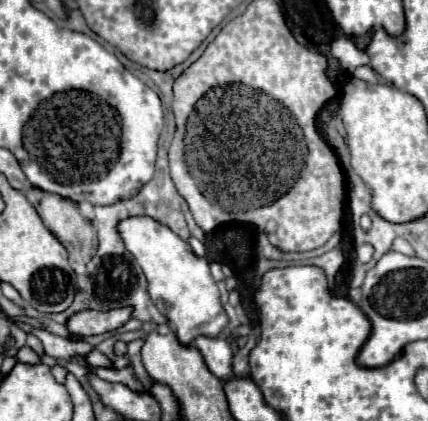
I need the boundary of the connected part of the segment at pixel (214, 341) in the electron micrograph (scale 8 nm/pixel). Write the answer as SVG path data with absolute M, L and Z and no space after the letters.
M198 336L192 342L204 356L206 366L214 376L220 380L226 380L230 376L230 364L232 364L232 350L230 344L224 338L208 338L208 336Z

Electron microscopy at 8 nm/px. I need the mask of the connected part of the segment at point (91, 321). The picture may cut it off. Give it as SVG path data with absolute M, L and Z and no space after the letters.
M118 308L108 312L82 310L80 314L72 314L72 318L68 318L66 328L72 336L80 336L80 338L104 334L104 332L120 328L130 318L130 312L132 312L130 308Z

